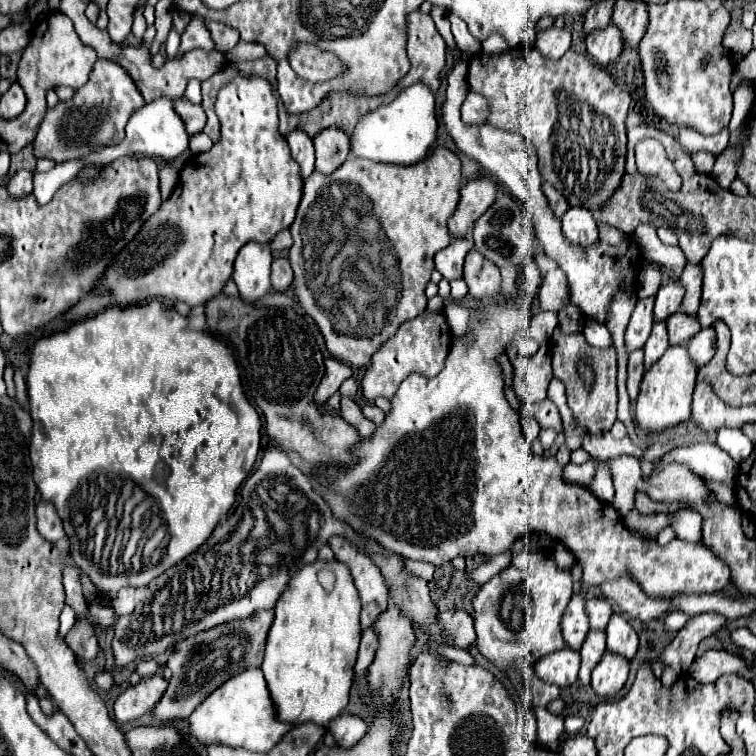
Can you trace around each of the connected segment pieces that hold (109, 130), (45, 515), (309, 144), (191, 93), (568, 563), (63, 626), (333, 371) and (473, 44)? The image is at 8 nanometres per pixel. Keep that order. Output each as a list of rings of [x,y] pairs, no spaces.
[[[97,60],[87,84],[81,86],[71,100],[59,102],[53,110],[47,110],[45,120],[39,126],[39,134],[33,142],[33,154],[37,158],[63,162],[99,150],[99,144],[119,144],[125,138],[125,124],[129,116],[143,104],[143,96],[121,66],[109,60]]]
[[[45,502],[37,504],[37,530],[51,544],[55,544],[57,540],[61,540],[65,536],[61,520],[51,504],[45,504]]]
[[[293,130],[293,134],[287,136],[287,144],[291,148],[293,160],[301,168],[301,178],[307,180],[311,172],[315,170],[315,150],[313,150],[313,140],[303,134],[303,130]]]
[[[189,80],[189,82],[187,82],[185,96],[187,96],[191,102],[199,104],[199,102],[201,102],[201,82],[199,82],[199,80]]]
[[[567,548],[555,549],[555,551],[553,551],[553,555],[555,557],[556,564],[560,569],[566,570],[572,568],[574,565],[575,557],[571,551],[567,550]]]
[[[66,604],[60,614],[59,636],[64,639],[70,629],[74,626],[75,622],[75,613],[72,608]]]
[[[329,358],[325,362],[325,366],[327,366],[327,372],[325,372],[325,376],[323,376],[323,380],[321,380],[321,384],[319,384],[317,392],[315,392],[315,404],[317,406],[327,404],[327,400],[339,390],[341,382],[351,376],[351,368],[345,366],[345,364],[341,364],[339,360]]]
[[[449,16],[449,22],[451,22],[451,32],[455,36],[455,42],[457,42],[459,50],[467,52],[469,56],[479,54],[481,52],[481,42],[469,32],[467,24],[459,16]]]

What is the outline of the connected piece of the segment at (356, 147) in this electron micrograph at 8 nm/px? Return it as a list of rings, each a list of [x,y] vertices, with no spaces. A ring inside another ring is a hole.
[[[417,82],[399,92],[399,96],[379,110],[369,112],[357,124],[357,130],[351,138],[351,150],[375,162],[389,164],[415,164],[423,160],[437,140],[437,116],[435,116],[435,96],[431,90]]]

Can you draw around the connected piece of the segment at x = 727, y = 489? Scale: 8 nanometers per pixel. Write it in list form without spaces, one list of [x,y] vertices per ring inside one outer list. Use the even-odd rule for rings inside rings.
[[[709,482],[709,488],[717,494],[717,498],[725,504],[735,504],[735,488],[733,486],[725,486],[725,484],[717,484],[717,482]]]

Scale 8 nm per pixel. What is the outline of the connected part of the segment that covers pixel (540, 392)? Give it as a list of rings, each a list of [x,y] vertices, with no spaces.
[[[541,346],[533,356],[517,356],[513,366],[513,390],[523,402],[539,402],[547,396],[549,380],[553,378],[551,356],[547,346]]]

